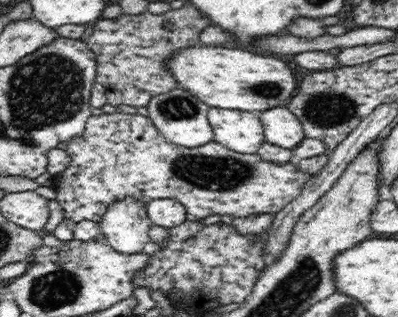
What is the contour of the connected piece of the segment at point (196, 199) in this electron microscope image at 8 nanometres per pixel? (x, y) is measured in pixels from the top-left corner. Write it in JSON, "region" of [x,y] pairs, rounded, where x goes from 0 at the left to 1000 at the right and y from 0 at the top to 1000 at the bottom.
{"region":[[[302,350],[246,369],[231,363],[216,388],[216,420],[176,445],[163,476],[178,498],[178,517],[141,549],[146,577],[136,577],[131,593],[141,599],[138,631],[156,647],[163,685],[188,703],[206,694],[251,703],[271,653],[312,625],[337,625],[362,640],[384,628],[437,628],[467,656],[475,688],[503,697],[523,678],[601,688],[656,672],[691,675],[744,628],[781,565],[779,552],[749,533],[741,508],[721,517],[683,514],[658,502],[651,486],[590,483],[545,448],[518,451],[492,470],[440,457],[397,416],[397,404],[372,369],[319,363]]]}

